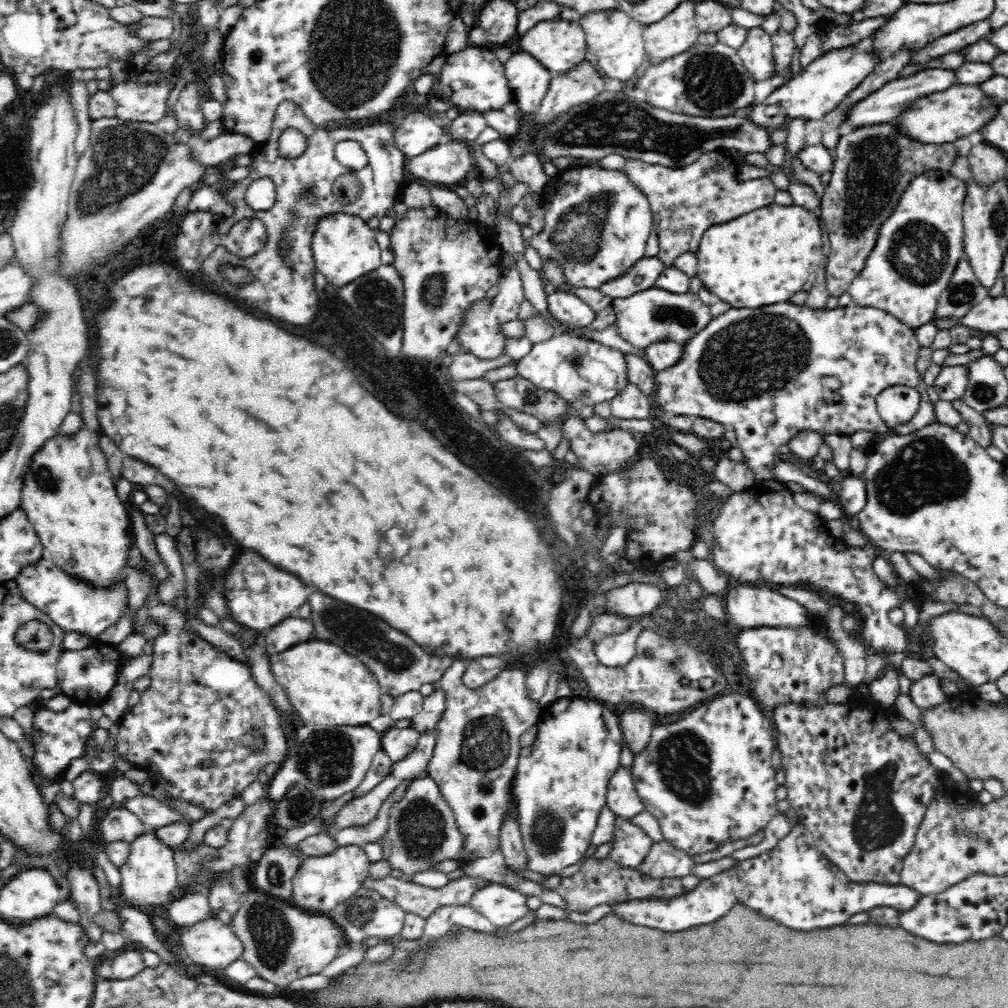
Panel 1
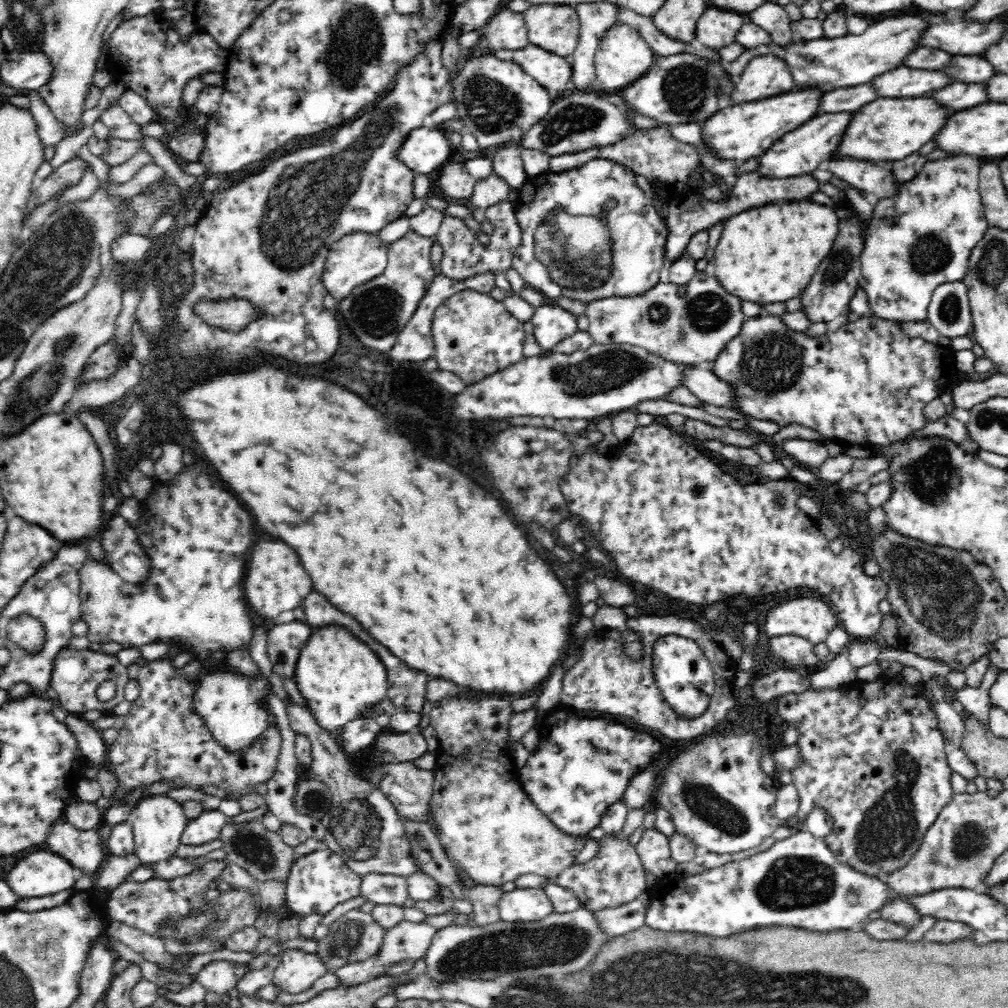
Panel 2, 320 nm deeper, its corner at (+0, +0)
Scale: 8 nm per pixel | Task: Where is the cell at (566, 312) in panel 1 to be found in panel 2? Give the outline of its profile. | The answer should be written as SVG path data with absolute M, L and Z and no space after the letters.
M542 305L535 308L532 318L533 335L543 352L552 350L553 346L572 336L578 331L578 318L572 312L554 305Z

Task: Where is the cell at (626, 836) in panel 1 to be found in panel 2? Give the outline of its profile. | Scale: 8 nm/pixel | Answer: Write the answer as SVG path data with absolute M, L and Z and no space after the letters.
M656 829L645 830L635 845L635 851L639 854L644 868L652 872L658 880L676 871L677 862L671 857L668 839L664 833L656 832Z

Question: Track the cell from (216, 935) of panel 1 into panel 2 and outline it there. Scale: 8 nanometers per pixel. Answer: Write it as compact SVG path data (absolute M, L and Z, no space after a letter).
M214 960L196 974L195 980L210 992L229 993L236 987L239 979L234 973L235 963L228 960Z

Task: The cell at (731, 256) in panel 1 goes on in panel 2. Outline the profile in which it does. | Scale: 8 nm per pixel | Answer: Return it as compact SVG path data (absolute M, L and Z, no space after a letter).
M774 202L762 208L752 208L750 212L742 211L724 220L724 228L716 246L717 282L732 296L742 301L759 303L760 306L770 302L786 302L802 294L802 290L810 284L814 272L820 262L832 248L832 240L836 238L838 216L832 208L810 202Z

